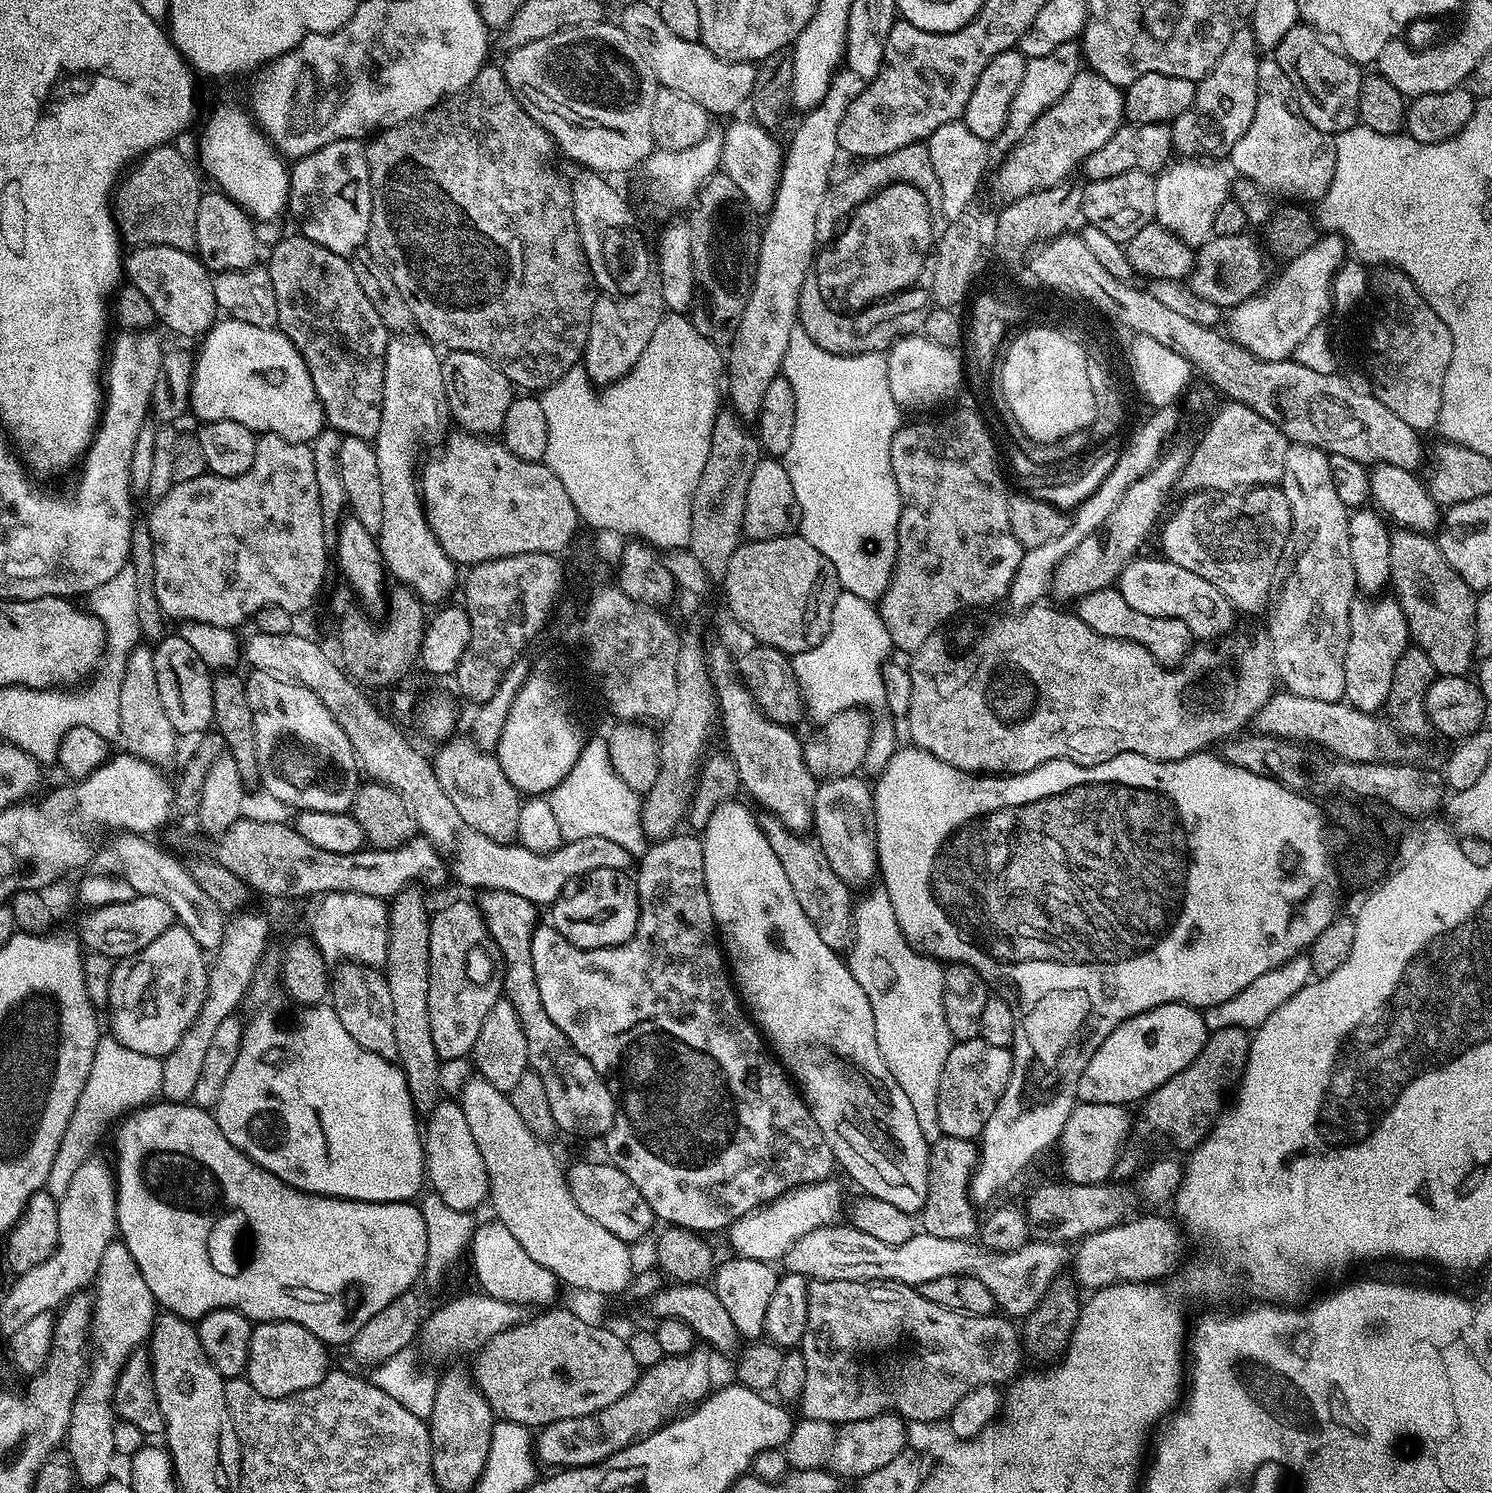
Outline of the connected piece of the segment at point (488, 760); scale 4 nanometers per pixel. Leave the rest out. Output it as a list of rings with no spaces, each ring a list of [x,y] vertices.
[[[449,738],[439,745],[436,756],[431,757],[432,769],[438,778],[442,790],[446,790],[450,802],[454,802],[458,814],[478,834],[486,834],[486,838],[494,838],[499,844],[511,844],[516,840],[518,830],[518,810],[522,803],[521,793],[502,774],[502,766],[495,755],[483,752],[470,738],[456,740]]]

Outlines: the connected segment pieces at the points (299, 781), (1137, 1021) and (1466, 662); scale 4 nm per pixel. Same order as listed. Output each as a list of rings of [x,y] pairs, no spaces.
[[[255,670],[247,673],[242,687],[254,714],[254,734],[258,742],[258,766],[260,784],[276,800],[289,804],[295,810],[305,812],[348,812],[356,791],[362,783],[362,772],[358,767],[356,751],[342,726],[322,706],[318,694],[293,680],[271,676],[269,672]]]
[[[1163,1004],[1122,1022],[1094,1050],[1082,1078],[1077,1097],[1085,1104],[1135,1105],[1149,1096],[1162,1082],[1174,1078],[1178,1070],[1186,1070],[1208,1041],[1202,1011],[1189,1004]]]
[[[1393,531],[1390,540],[1389,581],[1394,599],[1404,611],[1411,643],[1428,655],[1439,675],[1468,676],[1471,668],[1473,671],[1472,656],[1476,652],[1476,596],[1474,589],[1448,565],[1439,543],[1423,532]]]

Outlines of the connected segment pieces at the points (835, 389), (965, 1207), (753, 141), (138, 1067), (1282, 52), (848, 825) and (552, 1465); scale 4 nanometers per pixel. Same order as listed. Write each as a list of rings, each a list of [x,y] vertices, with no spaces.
[[[796,326],[792,329],[790,340],[786,346],[782,375],[788,379],[790,386],[794,386],[794,406],[796,407],[794,438],[790,442],[790,450],[786,450],[786,454],[782,458],[782,463],[790,474],[791,484],[794,485],[794,498],[798,498],[799,531],[806,538],[806,542],[810,542],[810,546],[814,546],[814,550],[818,550],[818,554],[822,554],[828,559],[830,566],[834,566],[836,579],[840,581],[843,591],[858,594],[858,598],[866,598],[873,602],[879,601],[888,588],[892,571],[896,565],[896,543],[898,542],[898,522],[900,521],[900,491],[890,462],[890,446],[897,428],[902,423],[902,409],[897,406],[890,394],[887,355],[884,352],[841,354],[822,350],[822,346],[815,344],[810,338],[810,334],[806,334],[804,328]]]
[[[941,1135],[940,1139],[931,1141],[928,1149],[926,1202],[918,1214],[918,1224],[923,1231],[934,1234],[934,1238],[951,1240],[970,1240],[977,1235],[978,1215],[976,1216],[977,1209],[972,1203],[970,1189],[979,1160],[977,1145],[966,1138]]]
[[[755,119],[736,120],[729,128],[723,129],[724,153],[720,156],[723,175],[729,176],[742,190],[744,199],[757,213],[764,214],[776,200],[776,186],[780,182],[782,167],[782,144],[775,140],[773,133],[757,124]]]
[[[101,1035],[98,1046],[94,1050],[94,1062],[90,1062],[90,1074],[86,1078],[86,1086],[82,1086],[82,1094],[78,1094],[78,1102],[74,1106],[74,1114],[68,1123],[68,1129],[54,1158],[54,1166],[50,1166],[50,1174],[46,1190],[57,1198],[69,1189],[73,1175],[82,1166],[84,1160],[93,1155],[92,1143],[104,1132],[104,1124],[119,1121],[125,1114],[145,1104],[153,1103],[161,1095],[162,1060],[159,1056],[138,1054],[138,1050],[130,1050],[122,1046],[115,1036]]]
[[[1298,22],[1288,31],[1286,38],[1278,42],[1274,58],[1278,66],[1282,66],[1286,78],[1290,78],[1299,111],[1316,129],[1325,134],[1339,134],[1357,127],[1361,65],[1349,60],[1343,52],[1326,42],[1315,28],[1303,22]]]
[[[860,774],[829,776],[816,785],[814,839],[822,846],[834,874],[852,890],[863,889],[867,880],[875,881],[878,876],[876,811],[872,793],[869,781]]]
[[[704,1346],[691,1348],[685,1356],[665,1356],[653,1368],[643,1369],[636,1385],[609,1408],[603,1408],[595,1416],[566,1418],[539,1429],[534,1436],[535,1459],[548,1470],[601,1464],[629,1444],[659,1430],[681,1410],[704,1400],[714,1388],[712,1359],[713,1353]]]

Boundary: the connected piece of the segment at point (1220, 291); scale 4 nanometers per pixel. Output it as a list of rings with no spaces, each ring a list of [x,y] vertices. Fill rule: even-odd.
[[[1247,230],[1230,237],[1213,235],[1211,240],[1195,249],[1196,266],[1186,280],[1194,294],[1198,294],[1199,298],[1204,298],[1207,302],[1212,302],[1221,310],[1231,310],[1249,300],[1251,296],[1257,296],[1259,292],[1264,291],[1270,280],[1269,253],[1265,245],[1260,240],[1256,241],[1251,234],[1252,232]]]

